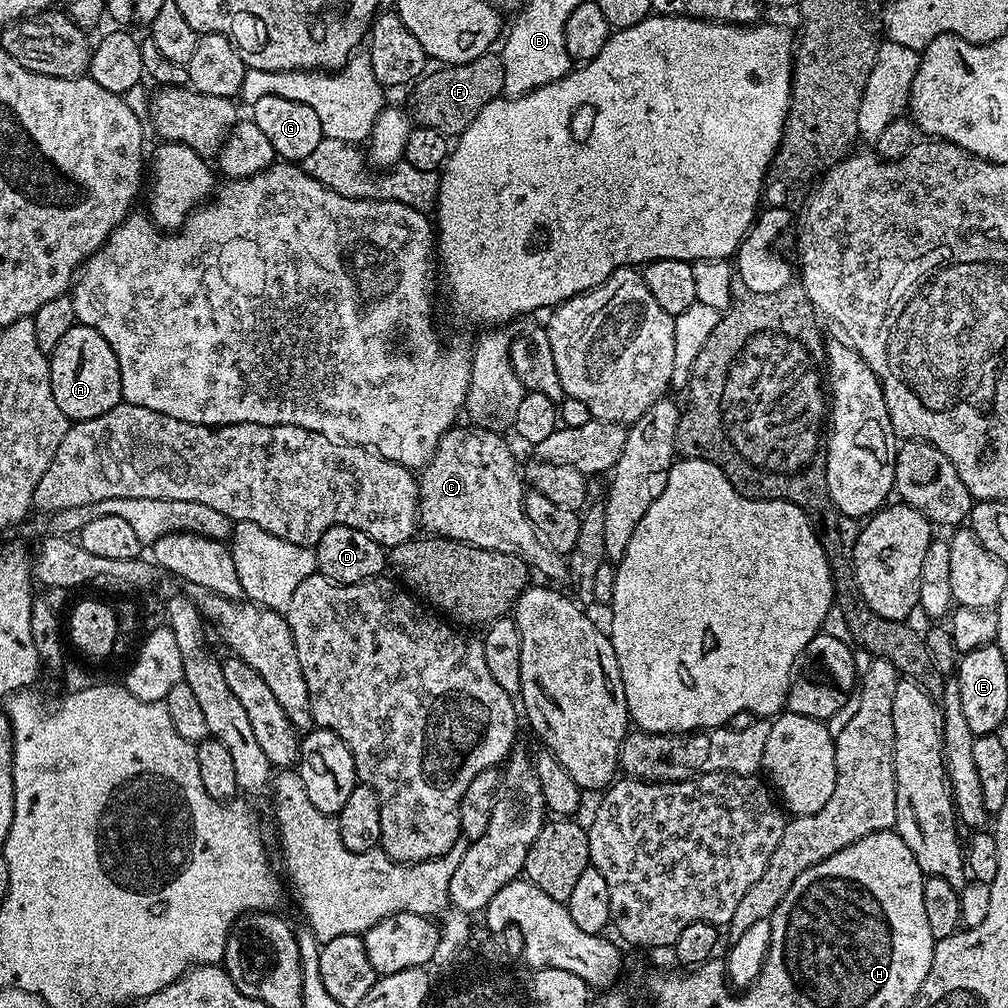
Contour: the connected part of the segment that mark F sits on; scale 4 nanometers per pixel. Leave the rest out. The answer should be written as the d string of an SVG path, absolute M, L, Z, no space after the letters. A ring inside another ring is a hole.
M492 54L479 56L465 64L449 64L437 69L437 72L429 71L411 85L412 97L407 104L410 119L413 125L438 130L446 137L455 138L466 130L481 109L487 108L491 100L503 93L504 72L500 69L499 59Z

